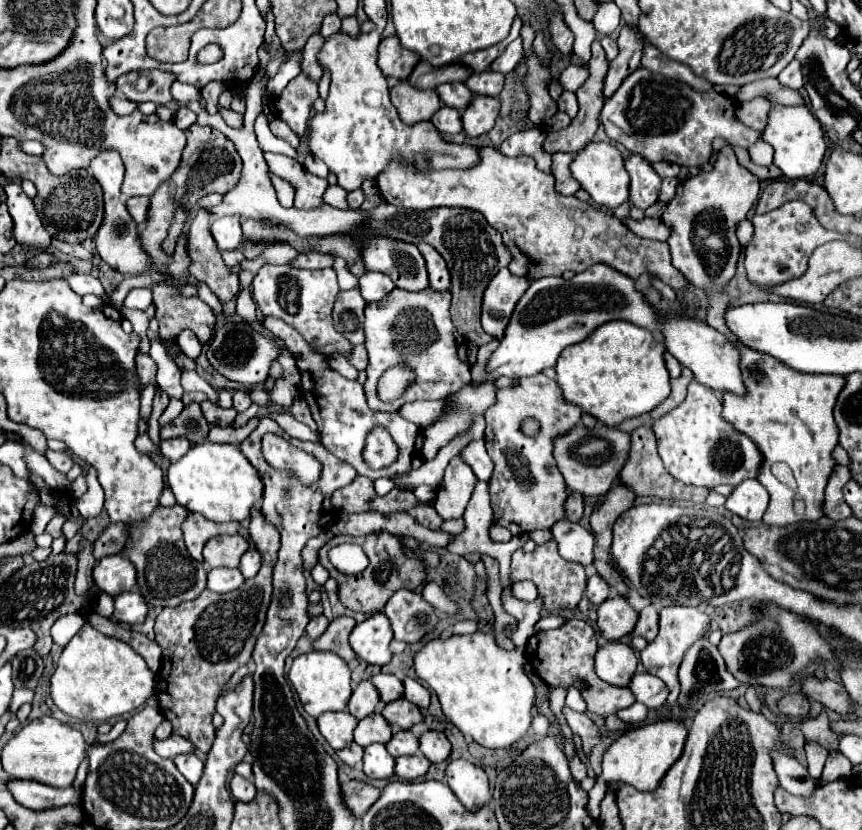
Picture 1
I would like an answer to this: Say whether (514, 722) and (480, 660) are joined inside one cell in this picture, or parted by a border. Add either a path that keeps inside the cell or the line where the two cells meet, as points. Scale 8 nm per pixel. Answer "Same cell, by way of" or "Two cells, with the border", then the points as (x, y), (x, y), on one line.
Same cell, by way of (483, 693)

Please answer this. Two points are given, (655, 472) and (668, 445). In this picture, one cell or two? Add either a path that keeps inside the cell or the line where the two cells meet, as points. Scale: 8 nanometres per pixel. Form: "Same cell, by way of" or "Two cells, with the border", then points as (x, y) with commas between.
Two cells, with the border (652, 426), (656, 435), (658, 452), (663, 460), (665, 469), (675, 479), (687, 485), (708, 487), (710, 490)

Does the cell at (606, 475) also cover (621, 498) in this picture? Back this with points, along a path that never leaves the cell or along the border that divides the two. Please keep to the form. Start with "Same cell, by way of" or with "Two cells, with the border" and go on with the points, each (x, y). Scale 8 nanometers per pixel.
Two cells, with the border (601, 500), (615, 486), (615, 483), (618, 482)

